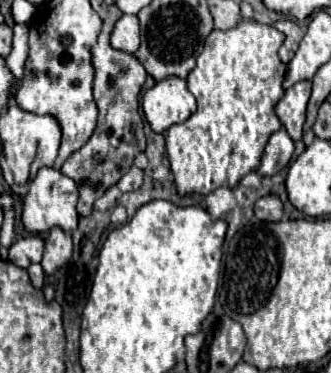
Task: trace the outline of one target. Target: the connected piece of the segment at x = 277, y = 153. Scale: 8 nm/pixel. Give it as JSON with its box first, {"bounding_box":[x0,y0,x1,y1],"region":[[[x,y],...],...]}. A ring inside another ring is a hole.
{"bounding_box":[259,128,293,176],"region":[[[285,128],[277,130],[267,146],[265,146],[265,154],[263,154],[263,160],[261,160],[261,166],[259,166],[259,174],[261,176],[273,176],[277,174],[281,168],[285,168],[293,156],[293,140],[289,138],[289,134],[285,132]]]}

